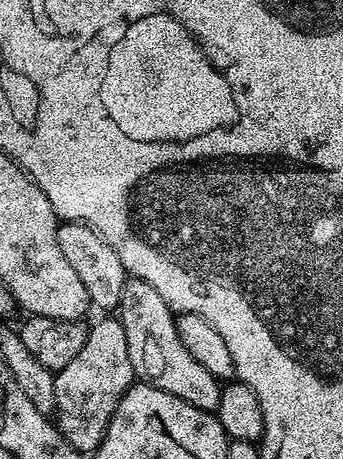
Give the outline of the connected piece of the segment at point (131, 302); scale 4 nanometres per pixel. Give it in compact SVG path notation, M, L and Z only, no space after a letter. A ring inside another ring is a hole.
M126 278L119 318L127 333L127 353L131 353L133 374L140 382L150 383L155 389L163 389L163 393L171 393L175 397L183 397L187 405L195 405L200 411L216 412L221 396L222 384L191 353L187 353L187 345L177 332L177 320L173 308L151 289L147 281Z

